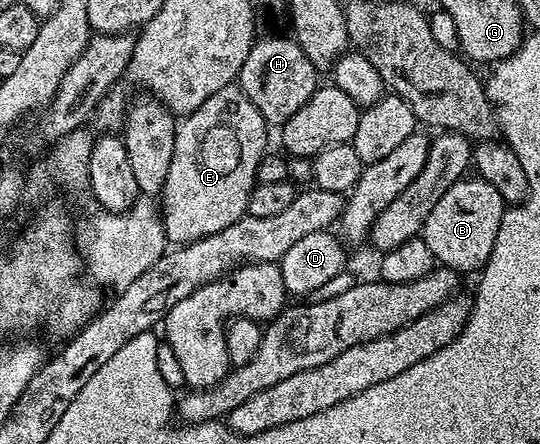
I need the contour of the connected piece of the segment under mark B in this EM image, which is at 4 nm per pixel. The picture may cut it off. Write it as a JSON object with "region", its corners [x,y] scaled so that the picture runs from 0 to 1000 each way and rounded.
{"region":[[[861,396],[837,417],[833,432],[804,459],[796,486],[789,486],[781,520],[789,559],[796,559],[813,597],[846,613],[887,613],[900,586],[907,586],[907,568],[915,568],[915,541],[935,471],[937,459],[915,414],[900,414],[887,396]]]}

